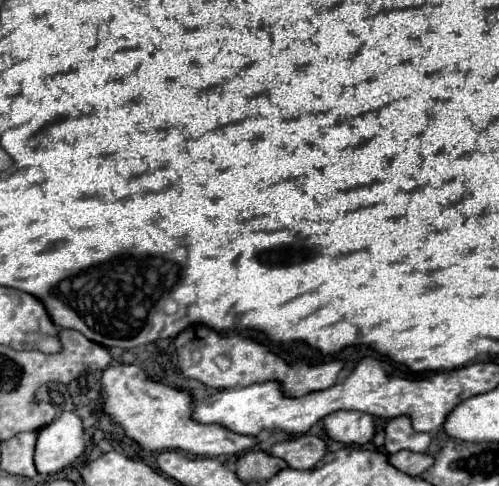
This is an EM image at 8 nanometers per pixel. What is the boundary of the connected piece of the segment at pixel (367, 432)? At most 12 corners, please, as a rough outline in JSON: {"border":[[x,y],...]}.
{"border":[[358,411],[324,419],[332,441],[366,445],[374,419]]}

